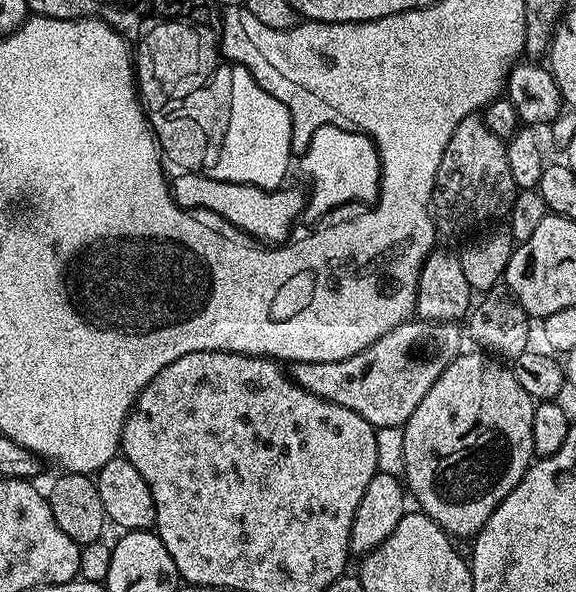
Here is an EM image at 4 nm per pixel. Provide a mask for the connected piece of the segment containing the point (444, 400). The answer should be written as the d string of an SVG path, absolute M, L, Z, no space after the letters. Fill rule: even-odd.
M481 350L466 351L443 370L435 386L427 390L415 414L403 425L405 454L404 483L417 499L416 507L430 516L450 537L472 538L491 518L491 514L515 490L525 471L535 459L531 438L531 418L535 401L519 386L512 367Z

